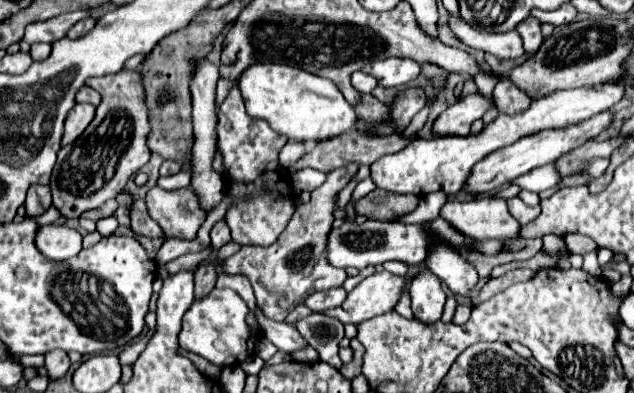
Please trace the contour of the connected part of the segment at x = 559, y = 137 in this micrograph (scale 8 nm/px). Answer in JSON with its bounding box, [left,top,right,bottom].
[462,112,612,196]

